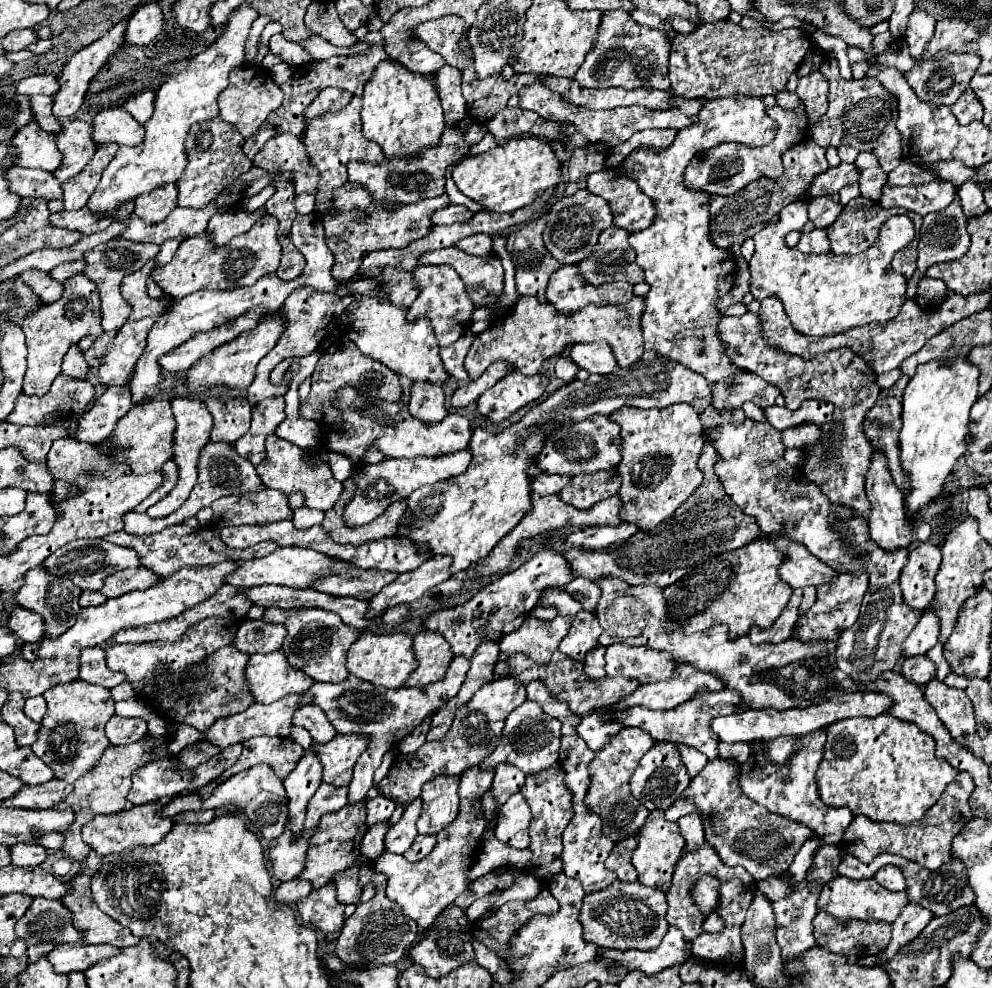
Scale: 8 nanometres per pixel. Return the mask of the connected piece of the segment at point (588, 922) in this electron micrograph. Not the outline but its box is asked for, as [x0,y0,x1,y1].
[579,880,669,950]

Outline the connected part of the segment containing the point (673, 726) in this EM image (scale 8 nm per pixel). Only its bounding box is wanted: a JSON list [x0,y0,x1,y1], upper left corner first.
[615,688,741,760]

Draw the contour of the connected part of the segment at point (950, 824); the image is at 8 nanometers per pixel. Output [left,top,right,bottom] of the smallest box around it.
[843,772,973,870]

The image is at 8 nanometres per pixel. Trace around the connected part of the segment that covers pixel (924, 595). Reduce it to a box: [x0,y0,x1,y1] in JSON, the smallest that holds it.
[901,540,941,608]

